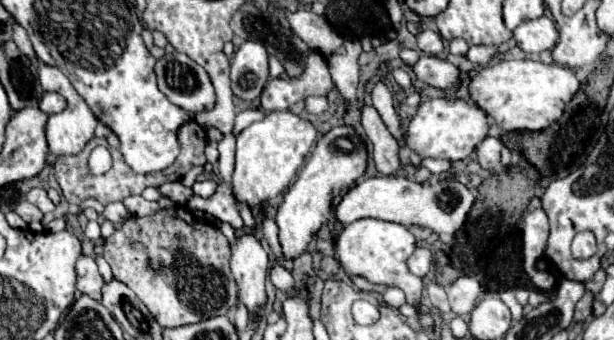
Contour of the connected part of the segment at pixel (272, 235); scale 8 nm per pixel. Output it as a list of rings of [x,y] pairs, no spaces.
[[[264,219],[264,223],[262,223],[262,235],[264,235],[264,239],[268,241],[268,245],[270,245],[270,249],[272,249],[272,253],[274,253],[274,257],[282,263],[282,267],[284,269],[288,269],[290,273],[292,273],[292,267],[294,267],[294,261],[290,261],[290,259],[286,259],[284,255],[282,255],[282,247],[280,247],[280,241],[278,241],[278,225],[274,223],[274,221],[270,221],[270,219]]]

